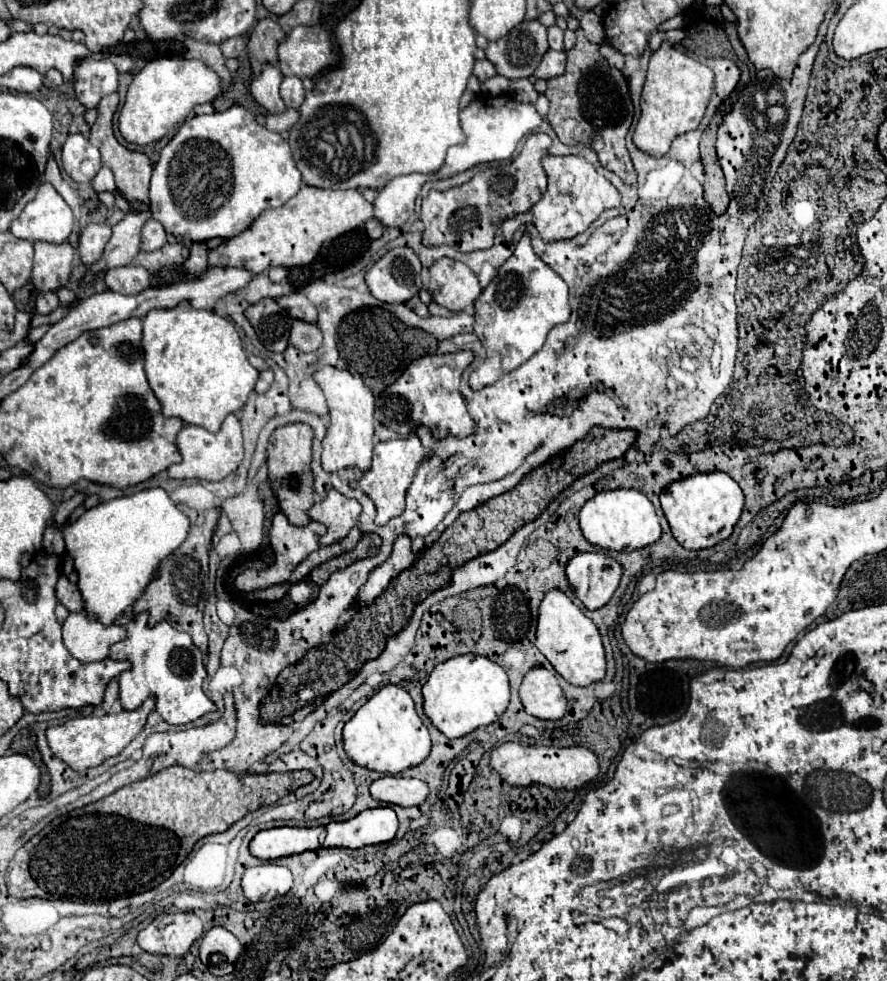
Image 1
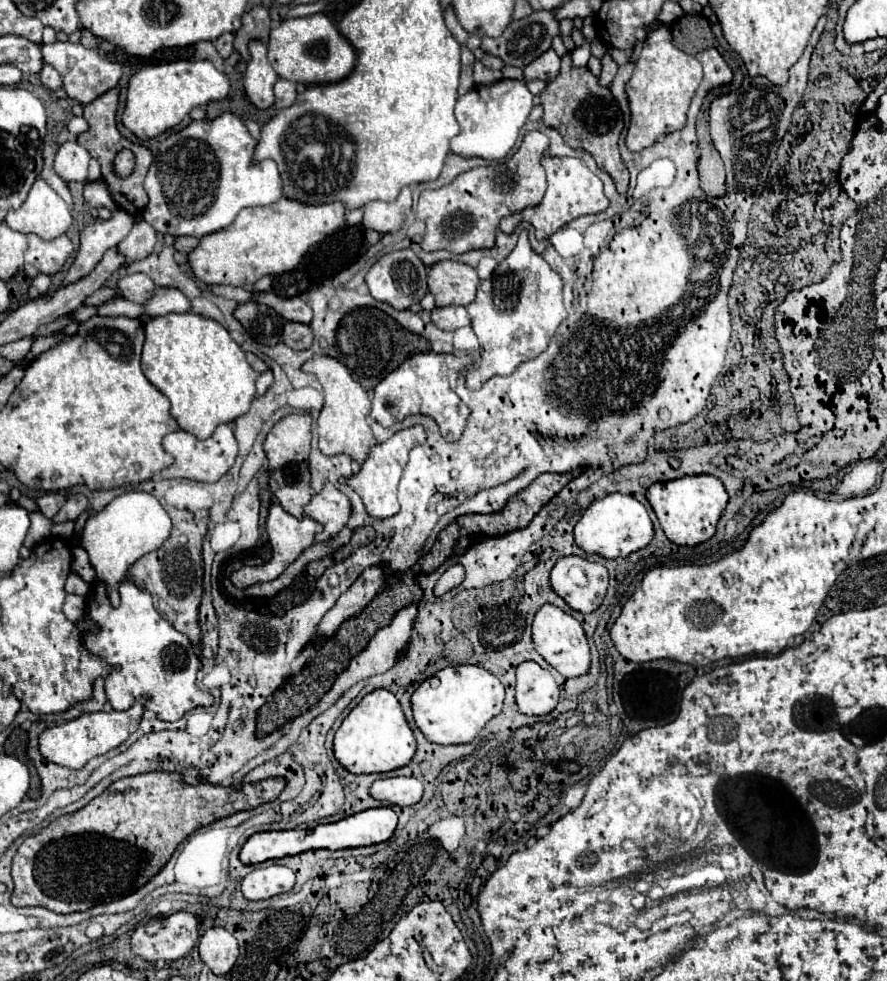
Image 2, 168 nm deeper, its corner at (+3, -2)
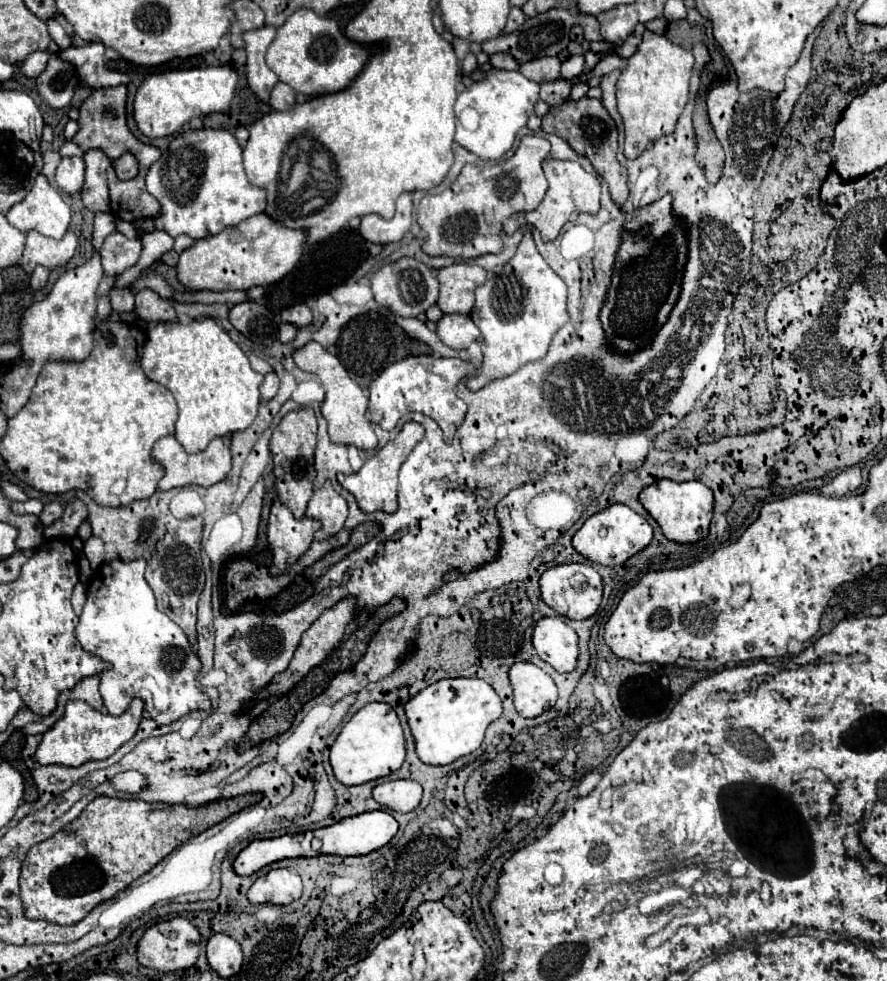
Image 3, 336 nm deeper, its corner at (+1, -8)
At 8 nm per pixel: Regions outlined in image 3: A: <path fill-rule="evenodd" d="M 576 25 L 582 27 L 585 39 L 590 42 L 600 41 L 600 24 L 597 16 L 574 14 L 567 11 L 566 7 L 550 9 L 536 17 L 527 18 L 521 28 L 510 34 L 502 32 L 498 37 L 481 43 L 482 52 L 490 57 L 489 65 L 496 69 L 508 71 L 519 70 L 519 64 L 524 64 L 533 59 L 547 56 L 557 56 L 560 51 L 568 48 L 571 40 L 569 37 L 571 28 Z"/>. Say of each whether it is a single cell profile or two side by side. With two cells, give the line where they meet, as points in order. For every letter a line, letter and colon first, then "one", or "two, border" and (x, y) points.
A: two, border (489, 56), (500, 51), (509, 52), (518, 64)

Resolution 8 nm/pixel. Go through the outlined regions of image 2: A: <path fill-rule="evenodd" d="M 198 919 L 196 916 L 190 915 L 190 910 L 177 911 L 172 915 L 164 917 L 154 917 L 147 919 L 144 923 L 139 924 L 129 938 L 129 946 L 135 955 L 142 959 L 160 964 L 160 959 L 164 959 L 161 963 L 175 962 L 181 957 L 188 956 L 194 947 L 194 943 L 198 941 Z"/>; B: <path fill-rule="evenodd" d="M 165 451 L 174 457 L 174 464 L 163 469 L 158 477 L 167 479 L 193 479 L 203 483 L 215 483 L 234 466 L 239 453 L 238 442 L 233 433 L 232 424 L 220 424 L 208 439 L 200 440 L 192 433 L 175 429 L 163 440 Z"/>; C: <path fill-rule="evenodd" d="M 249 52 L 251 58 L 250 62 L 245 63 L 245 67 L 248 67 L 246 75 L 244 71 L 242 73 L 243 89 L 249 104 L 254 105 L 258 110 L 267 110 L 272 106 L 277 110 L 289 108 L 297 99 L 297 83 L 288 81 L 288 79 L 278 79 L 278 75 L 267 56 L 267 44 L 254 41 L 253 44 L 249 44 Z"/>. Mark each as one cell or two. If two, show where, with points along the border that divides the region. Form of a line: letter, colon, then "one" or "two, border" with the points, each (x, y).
A: one
B: one
C: two, border (278, 79), (273, 84), (273, 105)

